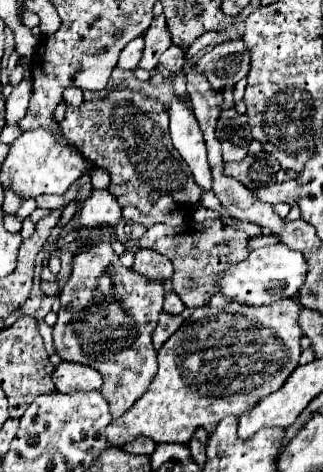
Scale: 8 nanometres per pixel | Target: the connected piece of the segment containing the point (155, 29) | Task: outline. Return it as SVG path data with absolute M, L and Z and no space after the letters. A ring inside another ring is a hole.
M165 16L153 18L153 22L151 22L149 30L143 34L143 38L145 38L145 52L139 62L139 68L145 68L147 72L151 72L153 68L157 68L159 56L173 44L169 38L169 32L167 32Z

